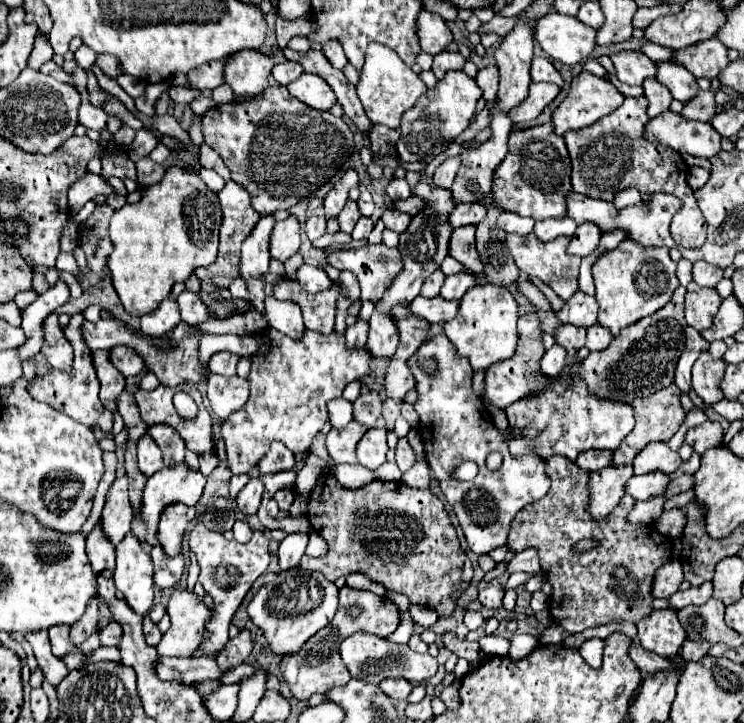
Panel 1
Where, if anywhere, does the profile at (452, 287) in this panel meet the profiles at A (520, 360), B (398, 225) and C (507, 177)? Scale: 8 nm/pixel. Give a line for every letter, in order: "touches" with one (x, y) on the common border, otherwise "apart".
A: apart
B: apart
C: apart

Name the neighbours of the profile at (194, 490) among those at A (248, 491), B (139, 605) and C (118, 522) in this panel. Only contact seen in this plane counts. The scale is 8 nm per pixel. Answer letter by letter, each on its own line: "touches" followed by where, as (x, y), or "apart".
A: apart
B: touches (138, 539)
C: touches (131, 521)

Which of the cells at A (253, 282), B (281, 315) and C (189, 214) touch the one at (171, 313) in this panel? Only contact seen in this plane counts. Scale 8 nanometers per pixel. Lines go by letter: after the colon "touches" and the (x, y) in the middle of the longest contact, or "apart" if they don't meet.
A: apart
B: apart
C: touches (156, 309)

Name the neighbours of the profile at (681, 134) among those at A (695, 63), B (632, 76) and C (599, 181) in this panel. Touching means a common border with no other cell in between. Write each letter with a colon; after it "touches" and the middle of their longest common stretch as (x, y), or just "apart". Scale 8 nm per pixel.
A: apart
B: apart
C: touches (659, 142)

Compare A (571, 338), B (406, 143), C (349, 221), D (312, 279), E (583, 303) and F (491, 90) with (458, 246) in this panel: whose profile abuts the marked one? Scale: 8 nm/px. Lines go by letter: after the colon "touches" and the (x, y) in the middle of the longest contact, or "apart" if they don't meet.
A: apart
B: apart
C: apart
D: apart
E: apart
F: apart

